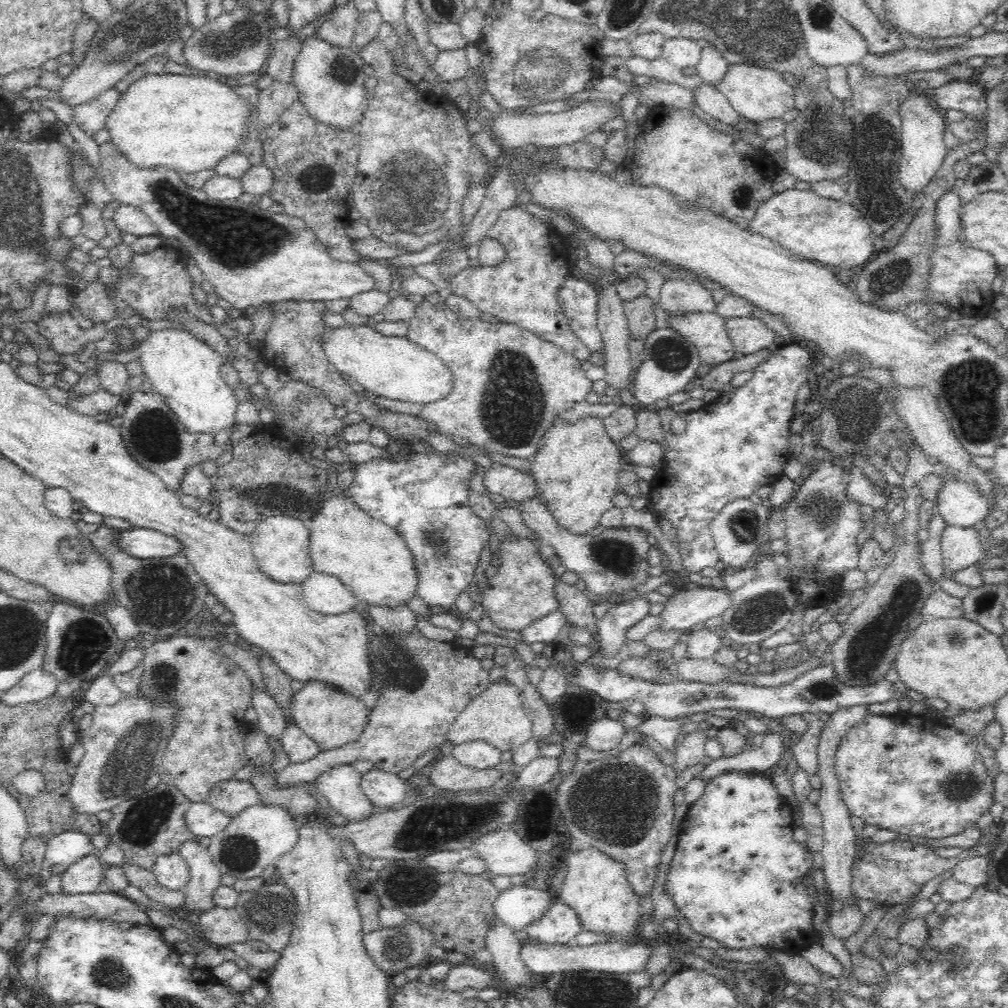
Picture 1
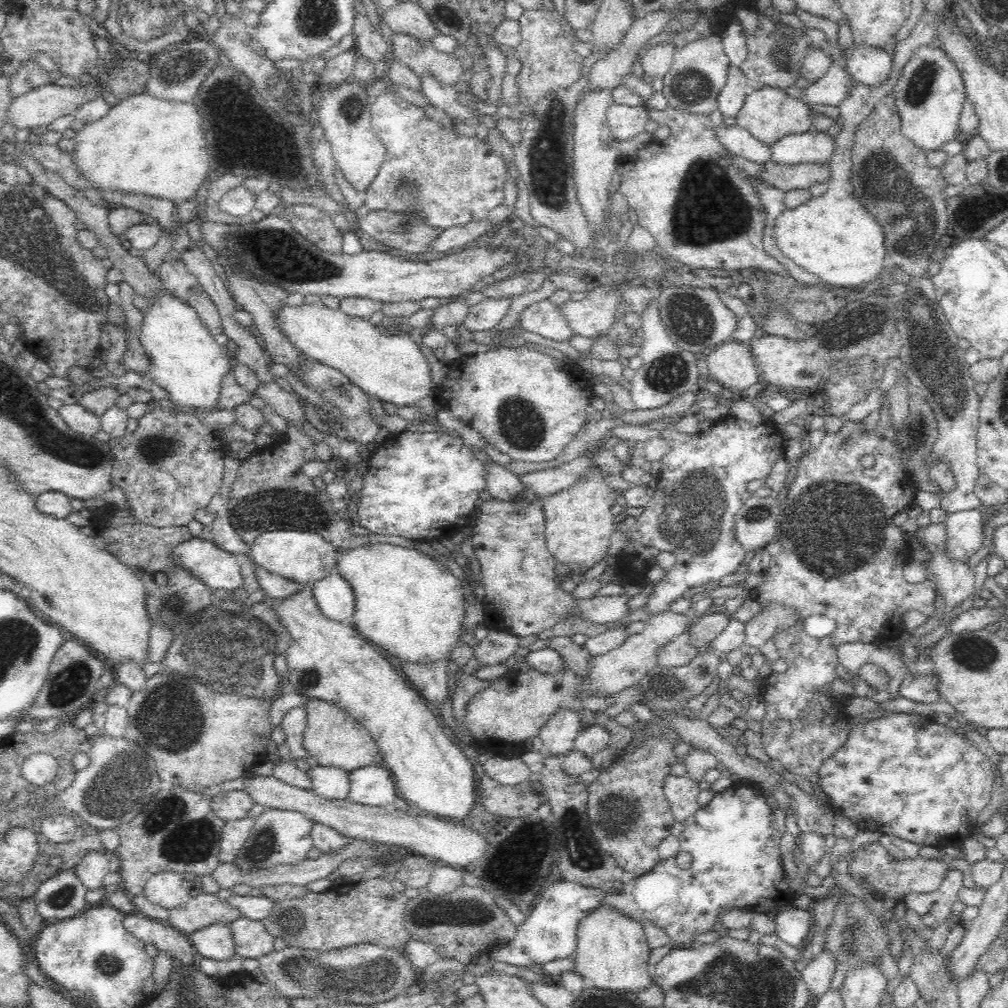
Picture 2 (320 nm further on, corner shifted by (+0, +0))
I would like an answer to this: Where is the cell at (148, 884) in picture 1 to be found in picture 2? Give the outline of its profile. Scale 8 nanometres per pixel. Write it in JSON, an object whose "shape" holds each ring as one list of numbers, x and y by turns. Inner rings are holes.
{"shape":[[202,892,191,896,184,904,171,908,167,912,166,924,187,937,193,930,210,923,220,922,228,925,240,916,235,908,220,902,215,894]]}

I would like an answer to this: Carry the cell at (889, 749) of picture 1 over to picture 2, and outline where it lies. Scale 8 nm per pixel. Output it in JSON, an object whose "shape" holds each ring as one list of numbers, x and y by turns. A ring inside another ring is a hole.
{"shape":[[892,712,890,714,886,714,884,718,878,718,878,720,868,720,868,722,862,722,862,724,856,724,852,730,849,730,847,739,845,740,846,744,843,744,830,756,829,759,824,759,822,761,822,764,819,766,819,769,817,770,817,773,815,774,815,778,817,778,817,788,821,790,822,794,825,794,825,797,828,800,828,804,833,808,835,812,838,812,840,815,846,816,846,818,850,818,852,821,854,821,854,824,856,824,857,828,860,830,865,831,872,831,872,832,880,832,882,835,894,835,898,836,904,840,908,840,911,843,918,844,918,846,922,847,924,845,926,846,934,846,936,848,941,848,944,851,951,850,953,847,957,846,960,843,964,842,965,838,968,838,970,836,973,836,974,829,978,827,978,822,976,821,976,818,978,818,979,814,983,811,985,806,989,804,991,794,992,794,992,786,994,786,994,781,996,774,994,773,994,768,992,768,992,764,990,763,990,760,988,759,988,756,980,750,980,748,976,748,974,746,974,742,972,740,969,740,968,737,964,738,964,736,960,736,960,734,956,734,954,729,948,728,944,725,939,725,932,716,925,716,920,715,916,713,897,713]]}

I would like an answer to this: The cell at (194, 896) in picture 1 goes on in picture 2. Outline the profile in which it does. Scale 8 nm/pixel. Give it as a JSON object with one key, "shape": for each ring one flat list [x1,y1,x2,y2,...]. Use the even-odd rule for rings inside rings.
{"shape":[[210,923,193,930,186,938,192,942,192,947,196,949,196,952,204,958,223,961,230,960,236,955,232,933,226,923]]}

